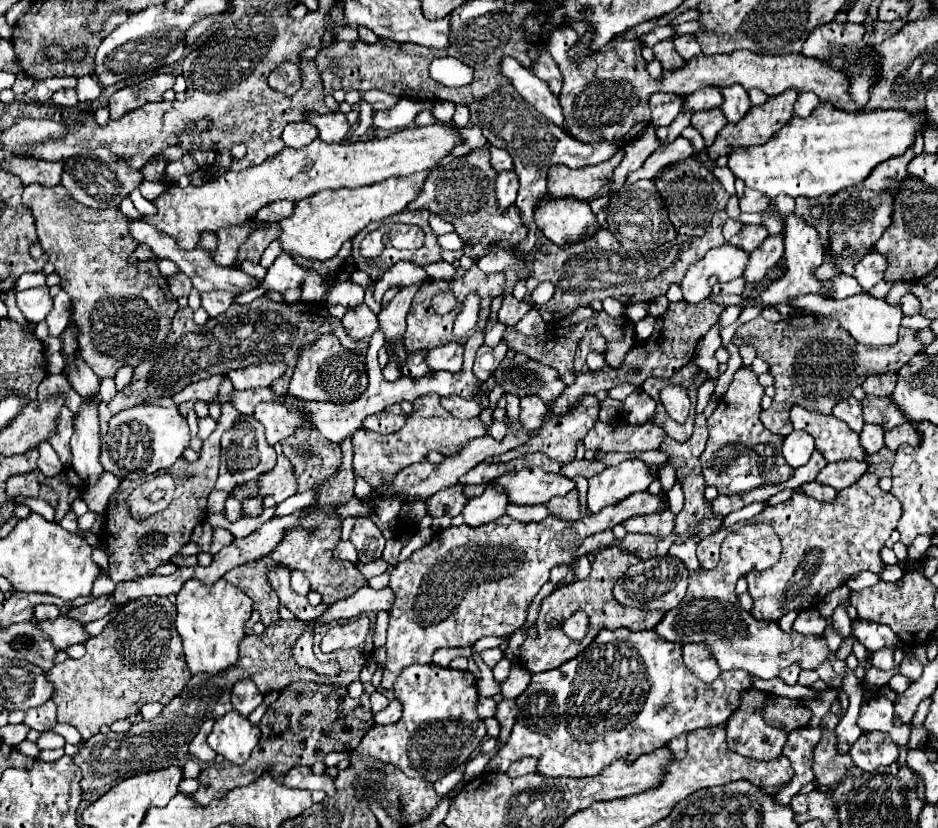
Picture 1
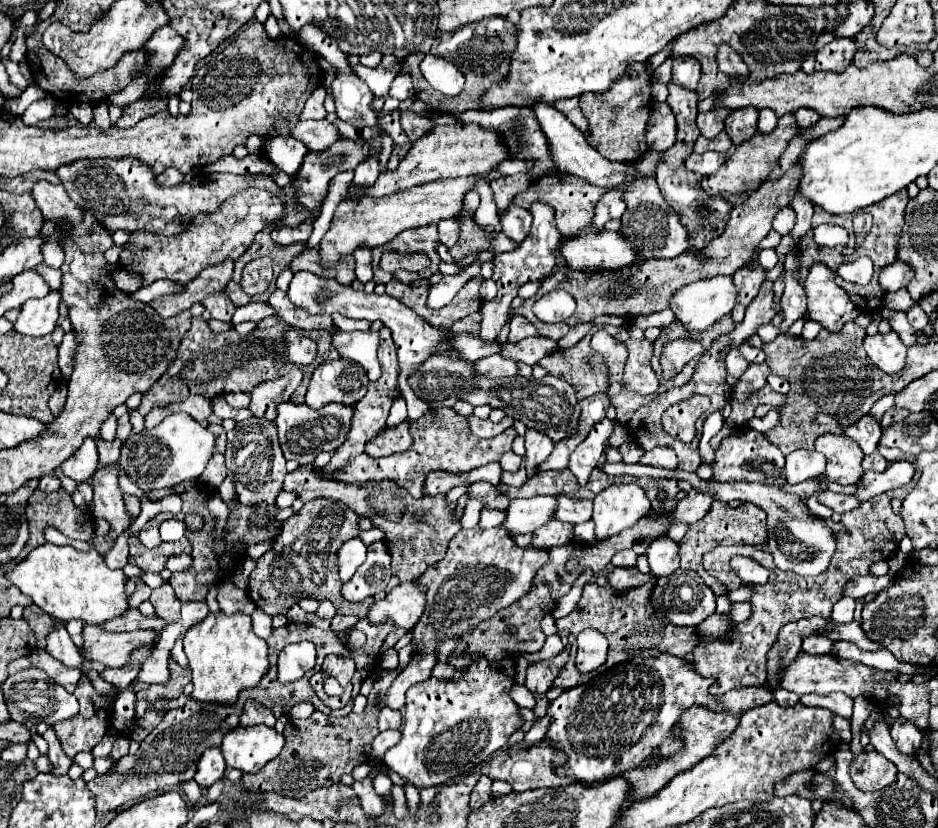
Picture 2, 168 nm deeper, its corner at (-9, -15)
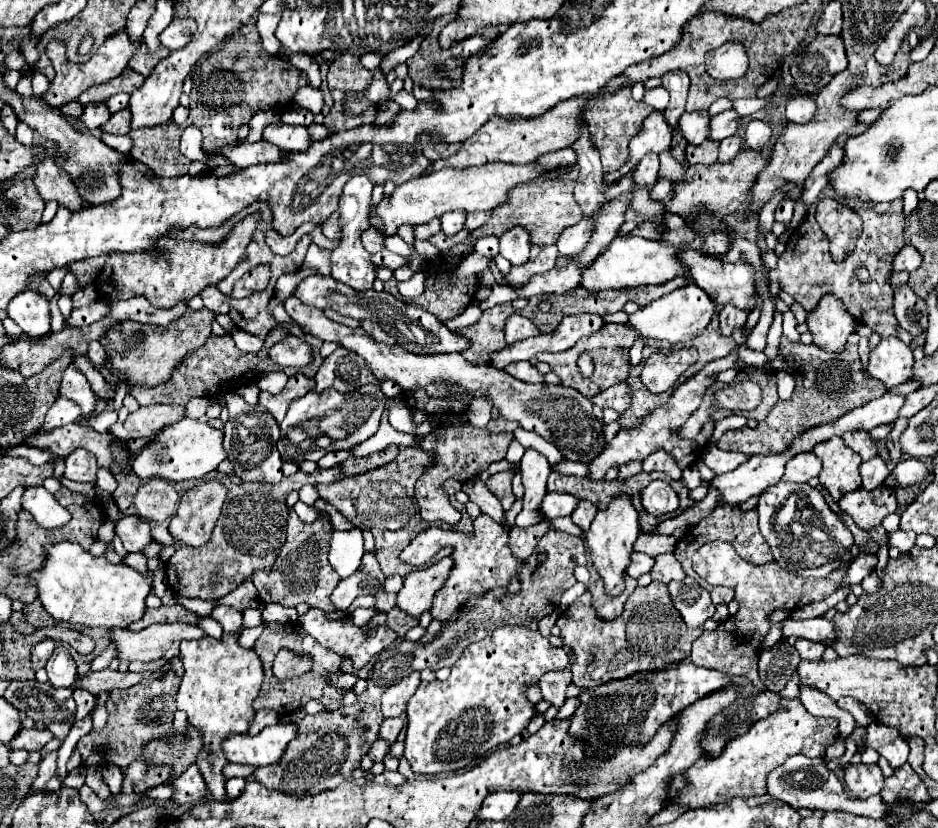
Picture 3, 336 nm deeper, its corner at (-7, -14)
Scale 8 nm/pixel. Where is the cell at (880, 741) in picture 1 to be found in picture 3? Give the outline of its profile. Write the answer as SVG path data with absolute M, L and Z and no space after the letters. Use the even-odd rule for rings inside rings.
M866 764L850 766L844 772L844 780L846 780L848 790L856 798L870 798L870 796L878 794L884 786L882 770L878 766L866 766Z

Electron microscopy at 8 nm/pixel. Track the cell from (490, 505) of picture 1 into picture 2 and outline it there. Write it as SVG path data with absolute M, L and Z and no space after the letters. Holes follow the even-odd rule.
M530 497L530 499L510 499L510 505L504 509L506 519L500 525L508 535L524 535L524 533L532 533L534 529L542 527L542 523L552 519L556 507L556 499L554 497Z

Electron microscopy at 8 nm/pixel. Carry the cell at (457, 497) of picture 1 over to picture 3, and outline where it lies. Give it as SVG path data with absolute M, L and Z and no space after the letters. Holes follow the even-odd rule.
M500 472L490 476L490 480L486 482L490 492L500 500L500 504L504 506L504 510L510 510L510 506L514 504L514 494L512 494L512 472Z

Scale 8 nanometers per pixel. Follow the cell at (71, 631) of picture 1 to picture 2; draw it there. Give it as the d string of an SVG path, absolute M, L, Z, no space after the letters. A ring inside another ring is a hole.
M84 625L84 645L78 649L84 659L98 661L106 667L122 667L130 659L134 647L144 647L150 639L156 639L158 631L128 631L110 633L98 625Z

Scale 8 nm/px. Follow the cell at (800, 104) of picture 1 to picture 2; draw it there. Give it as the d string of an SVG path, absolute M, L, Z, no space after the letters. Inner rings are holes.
M802 109L802 111L796 111L794 115L796 115L796 121L798 121L800 129L806 129L820 119L820 115L814 109Z

